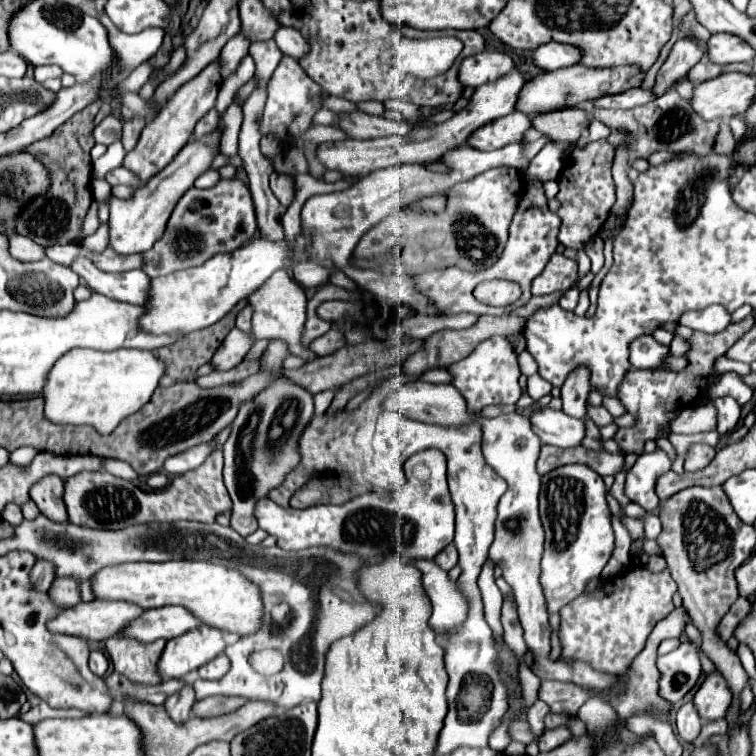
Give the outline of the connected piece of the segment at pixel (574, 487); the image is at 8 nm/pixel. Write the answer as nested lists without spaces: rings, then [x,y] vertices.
[[[565,464],[541,476],[539,516],[545,530],[539,582],[545,594],[547,612],[559,612],[567,602],[581,596],[589,580],[599,578],[615,546],[611,510],[607,506],[603,478],[585,464]]]

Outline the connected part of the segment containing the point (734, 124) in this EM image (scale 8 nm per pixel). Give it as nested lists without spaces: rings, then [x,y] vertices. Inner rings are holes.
[[[734,116],[730,119],[730,127],[735,137],[735,140],[740,144],[746,138],[746,124],[738,116]]]

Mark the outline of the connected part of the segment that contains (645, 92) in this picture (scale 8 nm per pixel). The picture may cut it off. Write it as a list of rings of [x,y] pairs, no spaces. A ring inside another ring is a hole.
[[[629,88],[621,94],[615,96],[603,96],[599,100],[595,100],[595,106],[599,108],[635,108],[641,104],[647,104],[651,100],[655,100],[655,92],[653,88]]]

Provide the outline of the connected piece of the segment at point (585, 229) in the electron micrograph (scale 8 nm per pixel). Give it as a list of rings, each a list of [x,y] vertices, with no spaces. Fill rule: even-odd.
[[[597,140],[597,142],[589,142],[587,146],[575,144],[575,148],[571,152],[571,162],[561,170],[561,174],[557,178],[559,192],[555,198],[561,204],[557,210],[557,216],[561,218],[561,228],[559,228],[557,240],[565,248],[577,250],[579,278],[583,278],[585,272],[589,272],[589,268],[591,268],[589,256],[585,254],[585,244],[593,236],[599,234],[601,226],[605,224],[605,220],[615,204],[615,184],[611,178],[613,158],[615,158],[615,148],[609,142]]]

